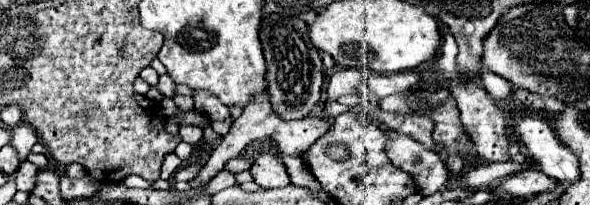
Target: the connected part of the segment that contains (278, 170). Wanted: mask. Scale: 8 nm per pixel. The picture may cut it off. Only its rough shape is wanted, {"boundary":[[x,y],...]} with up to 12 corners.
{"boundary":[[261,152],[249,172],[261,188],[291,184],[283,162]]}

